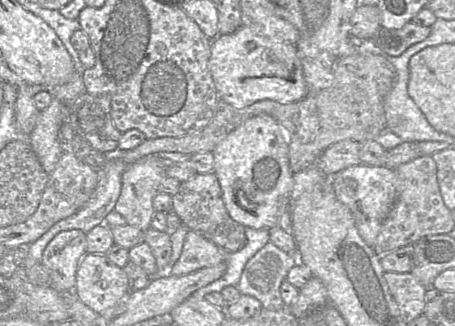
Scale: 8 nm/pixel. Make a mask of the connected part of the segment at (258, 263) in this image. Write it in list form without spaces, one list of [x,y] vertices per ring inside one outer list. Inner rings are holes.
[[[268,242],[246,263],[235,286],[269,310],[287,309],[280,295],[280,286],[288,271],[299,264],[295,254],[289,254]]]

